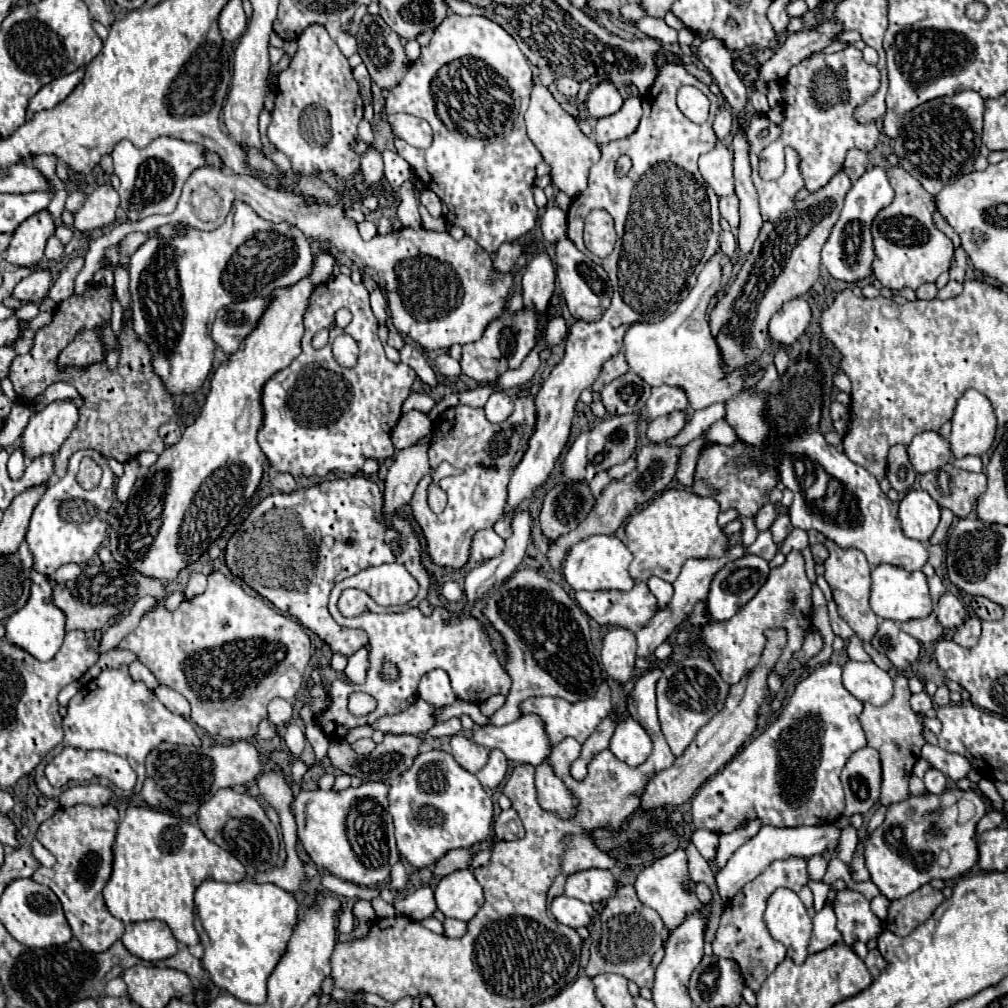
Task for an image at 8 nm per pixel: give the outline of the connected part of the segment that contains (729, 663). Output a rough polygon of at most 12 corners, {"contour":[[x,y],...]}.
{"contour":[[789,552],[759,592],[699,640],[727,684],[751,672],[767,628],[785,628],[775,672],[811,628],[811,582]]}

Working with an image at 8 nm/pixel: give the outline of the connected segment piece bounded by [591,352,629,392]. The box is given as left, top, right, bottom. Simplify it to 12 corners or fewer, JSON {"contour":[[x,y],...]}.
{"contour":[[623,352],[603,364],[591,390],[601,392],[605,384],[623,376],[629,366]]}

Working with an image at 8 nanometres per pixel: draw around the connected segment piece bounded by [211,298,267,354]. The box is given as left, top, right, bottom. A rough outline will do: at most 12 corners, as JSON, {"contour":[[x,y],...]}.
{"contour":[[265,298],[231,302],[219,310],[211,338],[225,354],[255,328]]}

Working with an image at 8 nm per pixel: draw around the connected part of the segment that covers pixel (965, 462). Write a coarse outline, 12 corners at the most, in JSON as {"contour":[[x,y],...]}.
{"contour":[[979,456],[953,458],[961,470],[981,472],[983,464]]}

